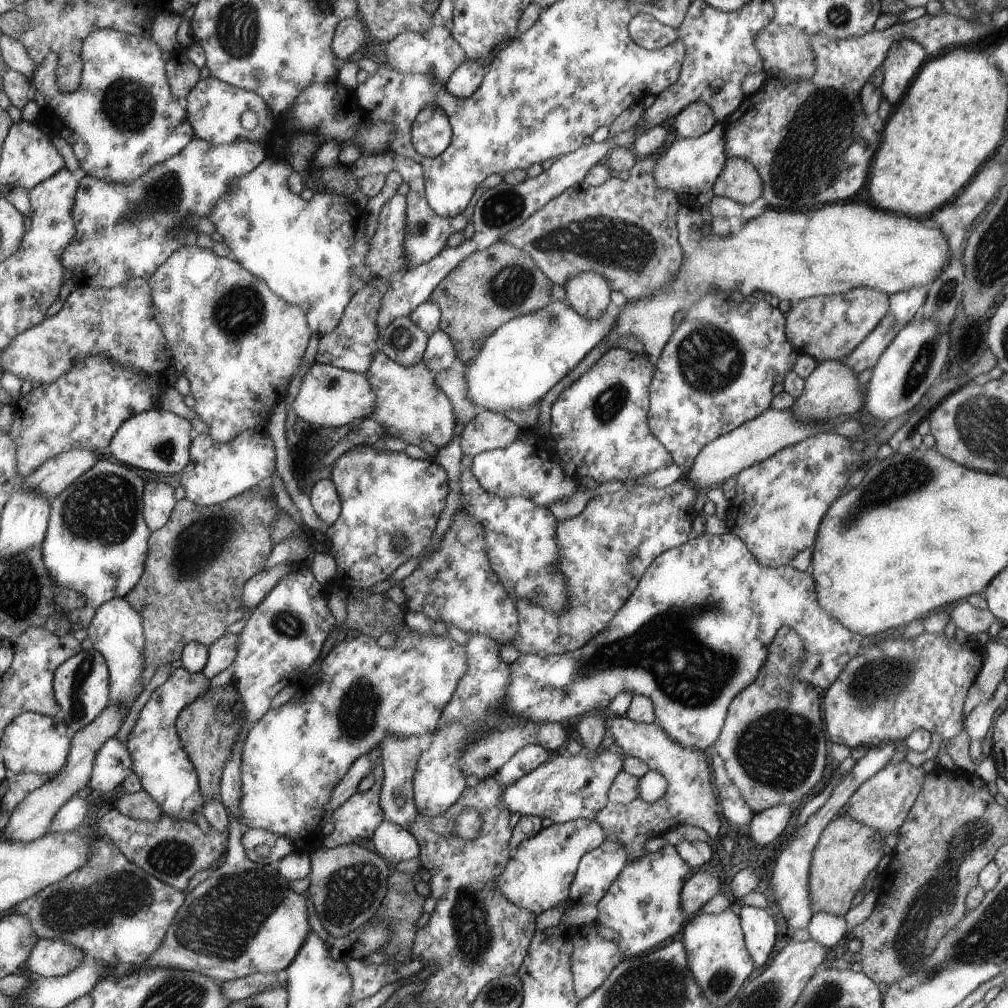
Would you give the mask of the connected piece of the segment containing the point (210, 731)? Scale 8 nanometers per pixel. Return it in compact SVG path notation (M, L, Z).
M234 680L220 688L211 687L206 694L190 704L178 718L179 736L198 770L199 789L206 801L212 801L220 796L223 768L233 755L233 746L237 743L237 737L246 720L245 704L234 686Z

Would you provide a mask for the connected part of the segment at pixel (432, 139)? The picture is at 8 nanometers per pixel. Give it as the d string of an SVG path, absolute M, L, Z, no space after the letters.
M426 106L415 119L412 141L423 157L440 156L452 140L452 129L441 109Z

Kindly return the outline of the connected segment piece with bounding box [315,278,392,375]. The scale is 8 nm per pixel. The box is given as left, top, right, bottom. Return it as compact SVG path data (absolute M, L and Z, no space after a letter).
M376 278L372 279L366 287L362 287L355 292L355 296L348 303L346 310L343 312L342 320L335 330L320 336L315 356L316 363L335 365L341 369L348 369L363 375L367 374L373 361L373 353L379 350L381 330L377 325L377 314L383 303L382 297L391 284L391 281Z

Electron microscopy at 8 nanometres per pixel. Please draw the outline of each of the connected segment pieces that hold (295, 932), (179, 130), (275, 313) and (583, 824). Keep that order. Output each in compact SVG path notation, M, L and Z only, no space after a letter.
M229 814L229 842L226 858L204 882L187 894L184 908L180 907L172 929L167 932L162 946L142 966L142 971L155 971L160 967L179 968L212 977L220 983L233 981L254 973L283 973L295 960L304 942L310 936L310 913L306 898L294 892L287 879L282 878L275 864L261 865L247 855L243 834L248 829Z
M100 29L88 35L87 38L83 40L81 60L83 62L81 81L78 88L72 92L64 92L63 89L59 87L59 56L56 53L51 53L46 56L43 62L36 67L29 81L31 85L36 88L33 101L39 106L40 114L38 115L37 121L44 126L50 127L50 131L53 135L64 138L64 140L72 146L74 154L79 162L79 168L82 169L86 175L95 176L100 180L108 181L109 184L131 183L134 179L140 178L144 172L150 171L156 164L170 159L171 156L178 155L179 152L187 146L188 142L194 138L195 129L189 120L189 114L186 114L184 106L178 102L178 99L171 91L170 78L167 76L167 70L164 70L164 66L167 66L167 62L164 62L164 58L162 58L162 49L151 37L139 37L129 35L122 31Z
M196 244L177 248L167 262L158 267L155 274L150 276L149 281L155 305L155 316L159 323L163 325L163 331L167 337L167 346L171 349L171 364L178 370L178 374L183 374L190 381L190 395L196 400L193 410L198 414L198 418L210 427L209 435L221 443L230 443L232 439L246 430L266 426L268 416L270 416L270 408L286 396L288 382L298 372L298 366L300 366L300 362L306 354L306 346L308 346L310 336L312 336L311 327L307 321L307 313L298 305L288 304L288 301L285 301L283 297L280 297L271 289L267 281L245 269L239 262L230 257L221 257L214 253L212 249L205 249Z
M596 819L554 823L520 843L504 872L495 877L495 885L506 899L538 916L560 902L569 903L571 882L578 874L583 856L606 840L607 831Z

